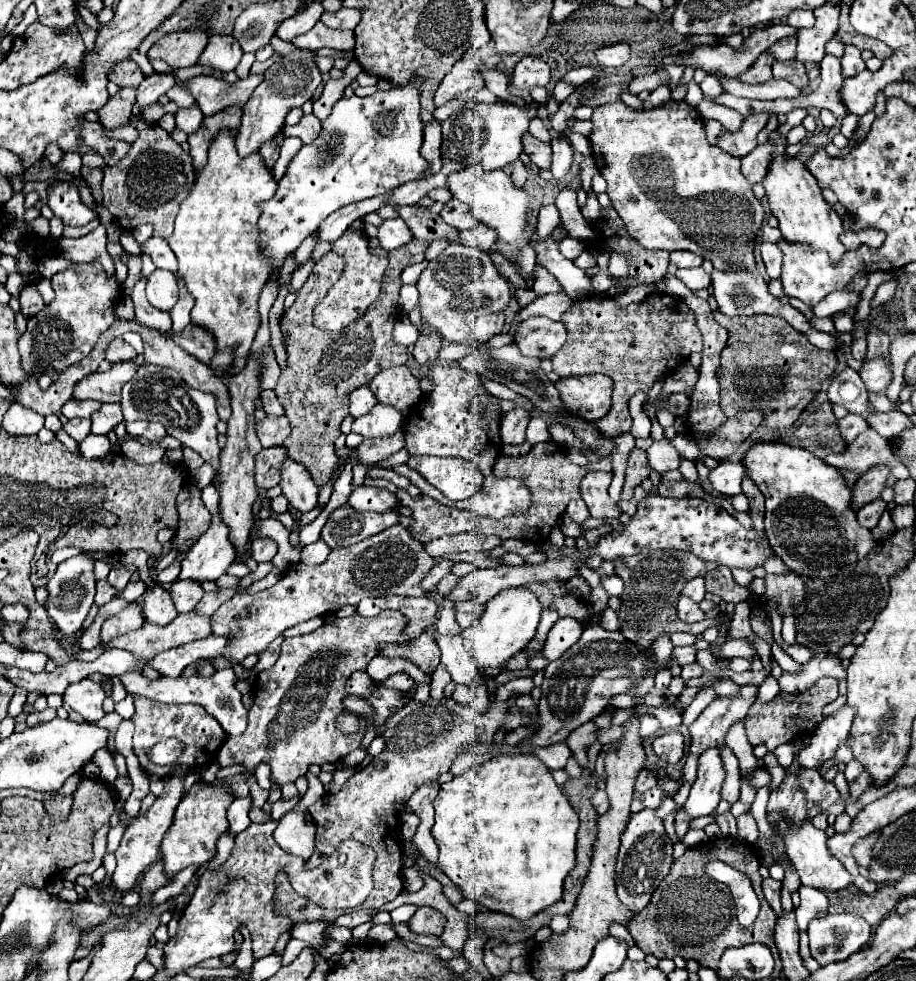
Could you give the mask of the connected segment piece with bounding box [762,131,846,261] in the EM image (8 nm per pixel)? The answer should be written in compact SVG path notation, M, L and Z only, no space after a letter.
M772 131L770 143L774 147L770 153L772 161L762 185L766 189L770 211L778 219L778 229L782 231L782 237L790 243L806 243L812 249L824 249L828 251L832 261L840 261L846 251L844 245L838 241L840 233L844 231L842 219L836 215L834 207L824 201L822 191L818 189L818 183L806 169L806 165L798 157L786 157L786 137L782 137L778 131Z

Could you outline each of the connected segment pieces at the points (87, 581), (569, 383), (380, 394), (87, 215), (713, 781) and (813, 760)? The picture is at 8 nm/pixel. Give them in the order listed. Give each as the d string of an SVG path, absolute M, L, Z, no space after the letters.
M80 555L80 557L72 557L72 559L60 563L58 569L56 569L56 573L54 573L54 577L46 585L46 589L50 593L46 609L48 609L50 619L56 623L58 631L62 631L64 635L76 633L82 627L82 623L84 623L84 619L86 619L92 603L94 603L94 593L96 593L94 561L90 557Z
M606 375L564 377L556 383L556 389L560 393L560 401L564 401L564 409L568 409L568 413L576 413L580 419L598 421L610 409L612 379Z
M406 365L402 367L388 367L380 371L368 387L376 395L378 403L392 405L398 411L408 411L416 401L420 401L420 381L408 371Z
M56 181L48 187L48 203L46 203L64 225L86 225L92 221L92 211L82 205L78 189L70 181Z
M718 747L706 749L698 759L698 777L692 785L690 797L684 803L682 811L696 819L700 815L712 815L720 803L720 787L724 781L724 765L720 759Z
M844 705L836 715L824 719L816 731L812 733L812 743L798 755L798 761L804 769L820 771L822 765L830 759L834 759L836 749L846 741L850 735L850 727L854 721L856 709Z

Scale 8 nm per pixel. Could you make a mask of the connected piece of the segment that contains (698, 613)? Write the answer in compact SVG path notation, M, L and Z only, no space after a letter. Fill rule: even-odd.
M680 597L678 601L678 617L684 621L684 623L694 623L694 621L702 621L706 615L702 613L702 609L698 607L698 603L694 603L692 599L688 597Z

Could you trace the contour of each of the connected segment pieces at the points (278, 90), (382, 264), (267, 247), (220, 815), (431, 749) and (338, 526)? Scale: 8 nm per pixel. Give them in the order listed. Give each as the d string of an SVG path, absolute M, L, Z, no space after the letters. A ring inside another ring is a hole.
M302 49L294 51L288 55L282 55L280 61L274 61L266 73L264 81L258 85L258 89L252 93L248 103L244 105L244 115L242 115L242 125L238 129L238 139L236 139L236 149L240 157L250 155L256 151L264 141L272 139L280 129L284 127L284 119L294 107L302 107L314 93L314 89L320 85L322 77L318 71L318 65L314 63L314 51Z
M364 227L348 229L340 239L332 243L332 251L340 257L344 257L346 265L342 271L342 277L332 286L326 297L315 308L313 324L316 328L328 331L340 331L346 325L354 323L360 315L366 313L366 309L378 299L380 283L388 265L388 259L370 255L368 247L368 233Z
M416 83L402 89L390 89L388 93L374 93L372 97L342 97L334 107L328 119L322 121L320 135L304 145L294 159L290 161L284 177L278 181L278 191L272 199L260 203L258 229L262 235L260 253L268 257L270 275L268 281L280 277L284 259L294 253L300 243L316 231L316 227L336 209L356 203L360 199L370 199L374 195L396 189L408 181L424 179L428 163L420 153L422 147L422 119L420 119L420 93Z
M216 779L214 783L196 781L190 791L180 801L174 823L164 833L162 839L162 859L164 859L164 871L168 877L174 877L178 871L182 871L188 865L204 865L208 859L216 855L216 841L218 837L228 829L226 809L232 803L232 793L228 785L224 785L224 779Z
M450 697L442 701L430 699L424 705L418 705L414 699L410 699L410 703L394 713L386 723L386 749L376 755L366 769L348 779L338 793L326 793L308 809L316 823L316 847L312 857L306 861L306 867L318 867L344 839L356 839L370 845L378 853L372 869L374 889L363 903L364 908L378 909L375 908L375 901L380 901L380 905L392 901L404 889L400 867L402 849L396 833L396 803L406 803L420 785L434 781L440 773L448 771L462 745L476 739L484 743L494 741L494 733L502 723L508 723L508 729L514 729L524 725L526 717L518 707L510 707L506 711L506 703L492 703L488 713L480 715L470 705L458 705Z
M348 503L334 509L322 527L322 541L330 549L350 547L362 539L368 539L392 525L398 525L398 513L360 513L354 511Z

